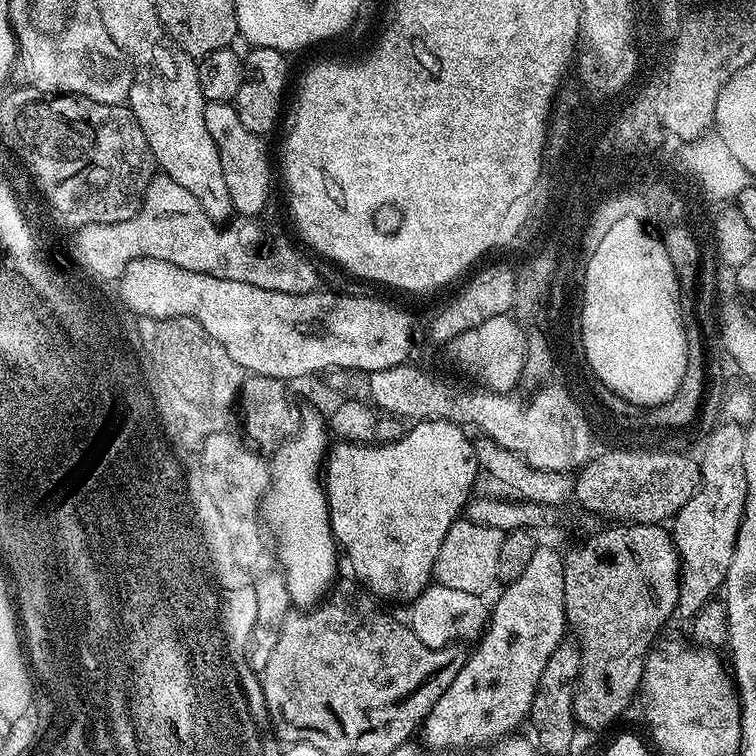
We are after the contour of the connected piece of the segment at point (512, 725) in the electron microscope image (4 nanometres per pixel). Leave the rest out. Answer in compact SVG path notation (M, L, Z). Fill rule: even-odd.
M537 546L534 550L533 556L530 558L530 566L526 566L526 570L522 570L522 574L518 574L518 578L513 584L507 585L503 589L504 593L496 600L496 605L493 603L490 608L490 615L488 617L488 626L484 630L483 636L480 637L478 643L475 645L476 649L471 649L468 652L468 660L462 666L462 670L458 670L458 678L454 678L454 682L450 682L450 686L446 690L446 694L442 694L442 698L438 698L438 702L430 710L430 714L424 719L422 725L422 736L424 732L423 743L427 747L437 750L443 748L465 748L471 750L477 746L491 746L498 741L503 740L504 737L513 735L517 731L516 728L520 723L529 719L532 711L532 703L536 697L536 691L540 685L542 678L542 670L546 670L546 662L550 662L550 658L554 654L554 650L558 650L558 646L565 643L566 636L566 621L564 619L564 558L558 551L555 552L552 548L544 548L544 546Z

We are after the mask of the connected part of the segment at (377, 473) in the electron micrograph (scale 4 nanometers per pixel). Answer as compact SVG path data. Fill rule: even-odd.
M421 420L413 423L405 431L404 436L398 438L398 442L390 442L389 444L336 442L329 447L326 453L326 463L322 468L322 483L324 495L328 497L328 513L330 514L332 533L336 535L337 545L342 546L343 551L344 548L348 551L348 564L352 567L353 572L351 575L381 601L405 600L405 602L411 602L416 600L418 594L422 594L422 590L428 587L433 579L432 571L434 570L434 562L438 558L438 550L442 546L442 538L446 538L446 530L450 530L452 521L461 519L462 509L473 495L472 487L476 484L476 468L478 469L476 445L471 439L468 441L467 434L469 435L461 425L454 424L451 420Z

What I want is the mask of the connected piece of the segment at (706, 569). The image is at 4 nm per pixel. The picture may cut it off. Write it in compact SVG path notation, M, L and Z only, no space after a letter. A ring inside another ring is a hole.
M723 422L712 432L708 440L708 449L700 461L700 491L694 499L677 512L670 524L672 543L676 545L676 552L680 555L680 597L677 609L679 615L687 618L695 617L713 599L712 596L724 587L724 579L730 570L730 558L734 558L736 539L740 523L744 517L746 506L746 474L742 470L742 450L744 449L745 429L739 423Z

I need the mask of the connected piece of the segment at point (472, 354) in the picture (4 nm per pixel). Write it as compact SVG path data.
M499 315L487 319L473 330L464 331L447 343L448 354L455 366L468 374L477 385L493 392L511 393L522 372L527 367L527 333L522 332L521 323L511 315Z

